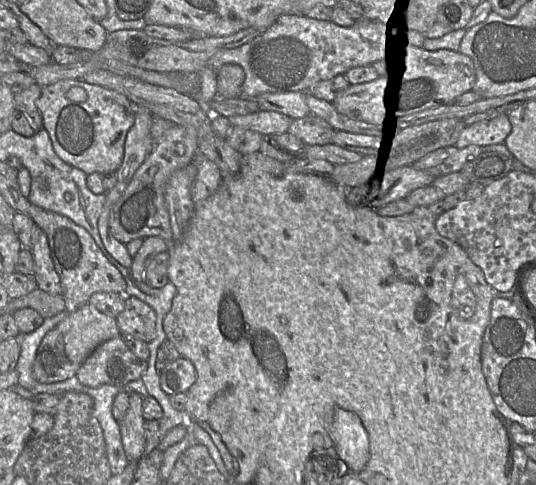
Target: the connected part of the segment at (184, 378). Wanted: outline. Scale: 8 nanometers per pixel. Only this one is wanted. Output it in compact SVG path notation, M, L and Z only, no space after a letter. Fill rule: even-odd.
M179 357L166 365L159 374L162 390L169 396L187 392L196 381L196 370L192 362Z

